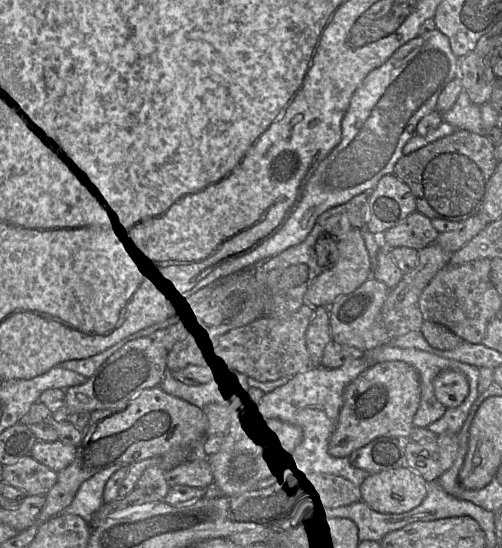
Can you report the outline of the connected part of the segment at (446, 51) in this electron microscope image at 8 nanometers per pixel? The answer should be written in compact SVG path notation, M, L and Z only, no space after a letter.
M437 28L417 35L400 46L385 63L373 69L354 92L342 120L340 143L308 177L299 199L278 231L263 240L260 245L221 262L196 284L185 301L165 320L130 334L94 356L67 360L56 367L89 378L110 355L127 342L172 324L188 309L201 289L220 278L248 270L303 242L322 213L348 202L358 194L370 193L384 175L394 172L397 161L403 156L404 145L411 137L417 135L418 122L435 110L439 95L456 77L459 77L459 58L453 53L448 37Z

